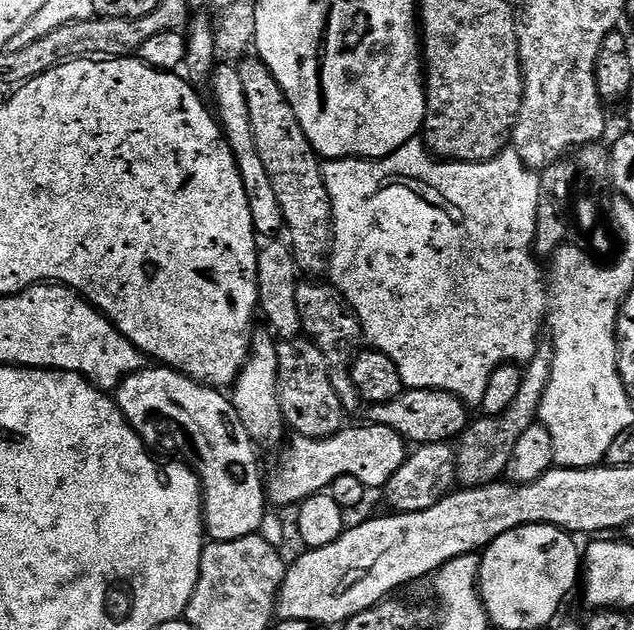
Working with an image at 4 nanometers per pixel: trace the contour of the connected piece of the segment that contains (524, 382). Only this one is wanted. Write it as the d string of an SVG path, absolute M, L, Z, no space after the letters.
M538 344L532 357L529 358L521 374L521 386L515 401L497 417L478 416L478 421L470 420L461 433L455 445L457 454L456 480L462 486L492 485L504 474L507 459L519 435L527 431L538 420L537 409L541 405L543 391L553 373L553 347L552 344Z

